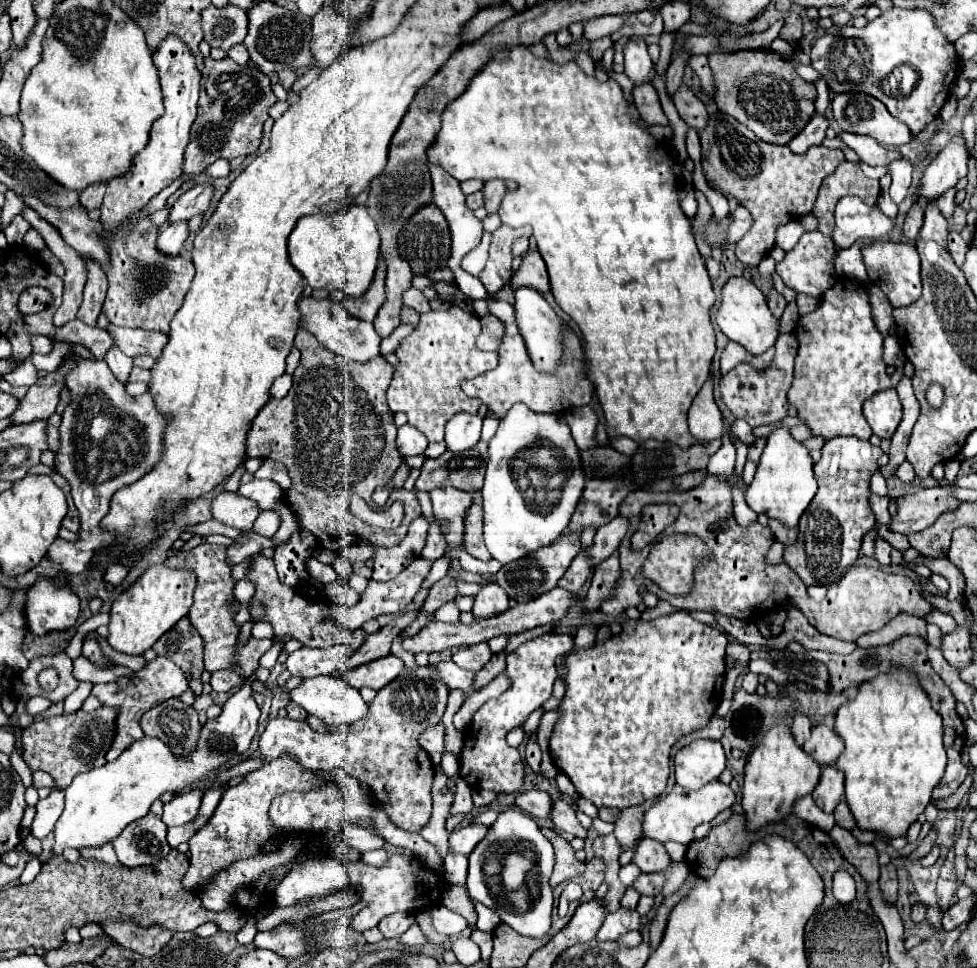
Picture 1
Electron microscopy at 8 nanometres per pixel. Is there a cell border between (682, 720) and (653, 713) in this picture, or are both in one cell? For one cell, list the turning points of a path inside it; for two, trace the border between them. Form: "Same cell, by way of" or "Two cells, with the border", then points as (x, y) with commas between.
Same cell, by way of (668, 714)

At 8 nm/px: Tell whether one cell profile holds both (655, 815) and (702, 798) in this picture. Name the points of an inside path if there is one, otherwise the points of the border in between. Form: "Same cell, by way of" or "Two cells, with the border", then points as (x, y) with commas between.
Same cell, by way of (678, 808)

